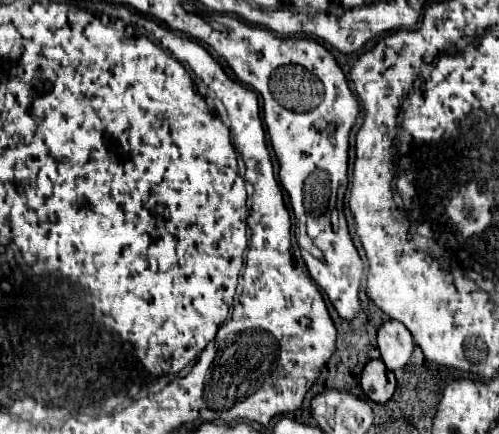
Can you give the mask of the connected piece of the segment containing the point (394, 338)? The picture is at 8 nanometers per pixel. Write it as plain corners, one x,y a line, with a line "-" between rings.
387,319
377,331
377,345
387,369
395,371
409,363
415,343
405,325
401,325
399,321

